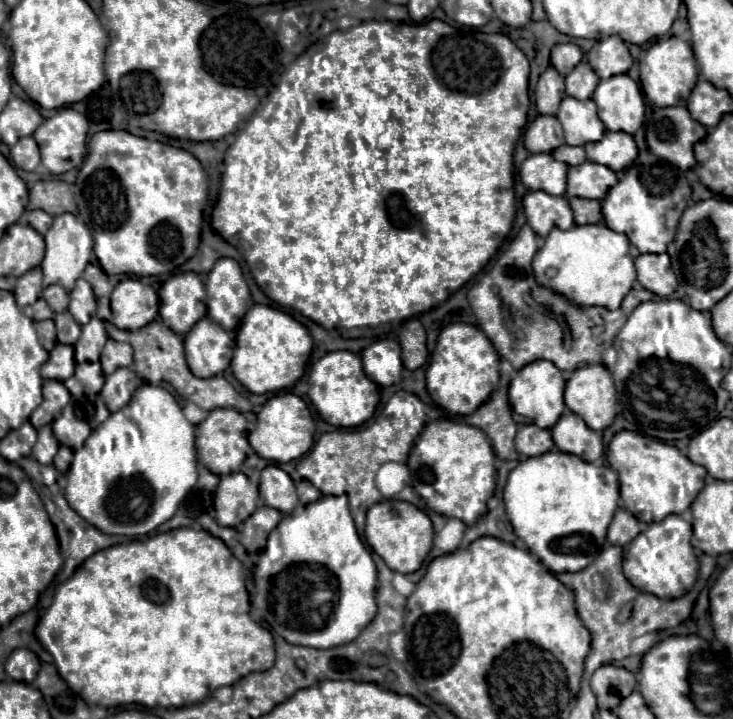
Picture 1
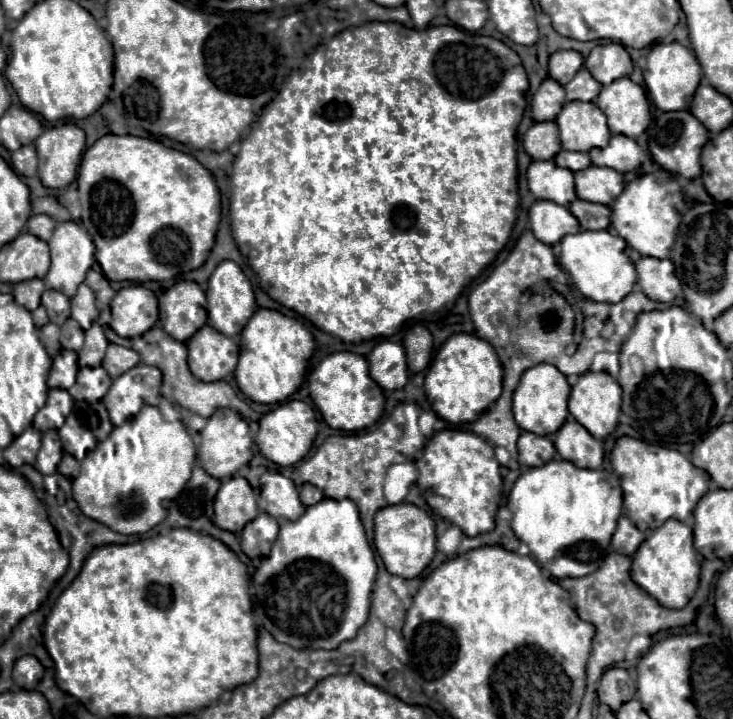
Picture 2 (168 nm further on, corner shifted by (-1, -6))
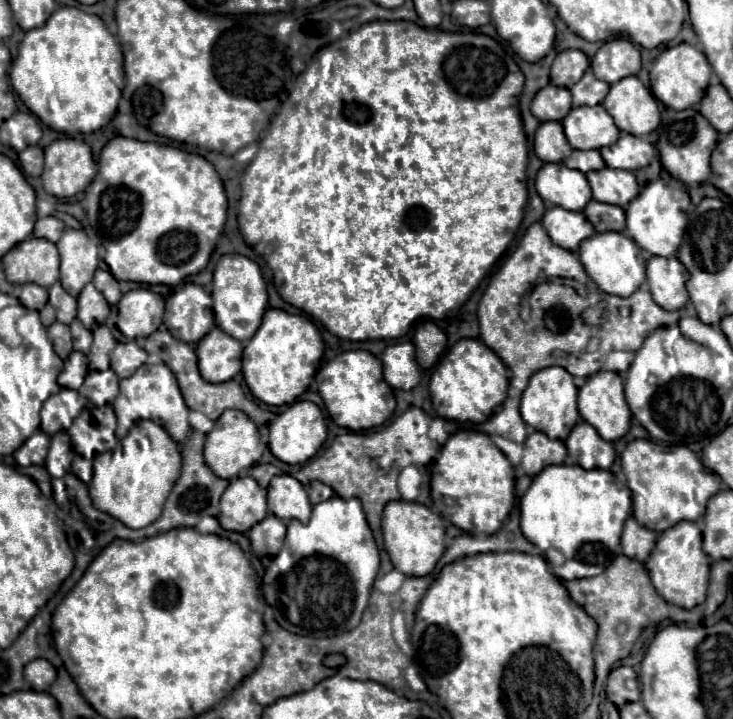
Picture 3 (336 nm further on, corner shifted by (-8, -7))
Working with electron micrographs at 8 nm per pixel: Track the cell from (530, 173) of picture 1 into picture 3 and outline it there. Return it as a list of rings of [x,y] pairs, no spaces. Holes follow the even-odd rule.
[[[546,163],[536,175],[536,191],[546,203],[568,207],[568,211],[582,211],[586,203],[592,199],[592,191],[586,175],[582,171],[572,171],[564,167],[564,163]]]

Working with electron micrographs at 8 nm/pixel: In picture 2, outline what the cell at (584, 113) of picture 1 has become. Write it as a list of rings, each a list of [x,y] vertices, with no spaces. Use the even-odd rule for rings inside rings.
[[[567,102],[555,122],[565,150],[589,152],[591,148],[605,148],[611,138],[607,118],[593,102]]]

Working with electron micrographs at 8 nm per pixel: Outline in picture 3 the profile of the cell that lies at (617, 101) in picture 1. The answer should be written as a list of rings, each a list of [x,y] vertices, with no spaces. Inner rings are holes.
[[[634,75],[614,83],[602,105],[612,115],[612,119],[616,119],[616,127],[620,127],[620,131],[636,137],[652,133],[660,123],[656,99]]]

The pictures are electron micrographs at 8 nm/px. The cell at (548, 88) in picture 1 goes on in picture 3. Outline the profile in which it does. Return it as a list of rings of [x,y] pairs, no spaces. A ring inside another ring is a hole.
[[[548,85],[536,93],[530,109],[540,121],[562,121],[572,109],[572,95],[564,87]]]

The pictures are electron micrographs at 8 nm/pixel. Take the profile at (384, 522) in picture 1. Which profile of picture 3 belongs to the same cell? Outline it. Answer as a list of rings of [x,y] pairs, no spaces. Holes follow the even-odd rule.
[[[392,501],[388,507],[384,507],[382,515],[382,535],[384,535],[384,547],[390,555],[392,565],[412,577],[424,577],[428,575],[438,559],[444,553],[444,519],[428,509],[422,503],[416,501]]]

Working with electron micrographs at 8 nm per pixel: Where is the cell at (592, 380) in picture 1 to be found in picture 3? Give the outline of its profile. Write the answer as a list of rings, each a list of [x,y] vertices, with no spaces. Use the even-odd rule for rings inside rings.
[[[600,371],[600,373],[588,377],[584,387],[578,393],[578,411],[580,411],[584,421],[588,421],[592,427],[596,427],[596,431],[600,433],[602,439],[614,441],[614,439],[624,437],[626,431],[630,429],[632,413],[630,413],[626,399],[624,399],[622,377],[618,373],[612,373],[612,371]]]

